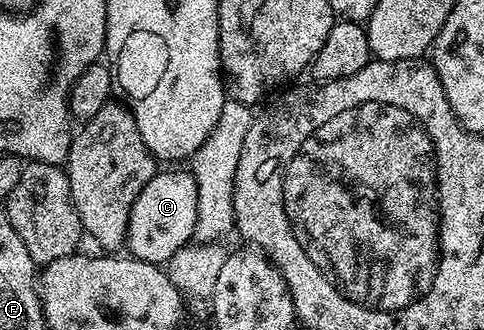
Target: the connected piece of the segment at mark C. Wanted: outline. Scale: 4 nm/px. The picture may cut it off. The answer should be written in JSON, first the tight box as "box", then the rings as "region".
{"box":[126,168,198,264],"region":[[[186,168],[162,169],[155,172],[152,180],[144,184],[140,196],[136,196],[126,233],[129,253],[135,258],[155,264],[169,263],[173,259],[170,257],[180,253],[185,248],[186,241],[194,238],[196,228],[198,192],[193,173]]]}

